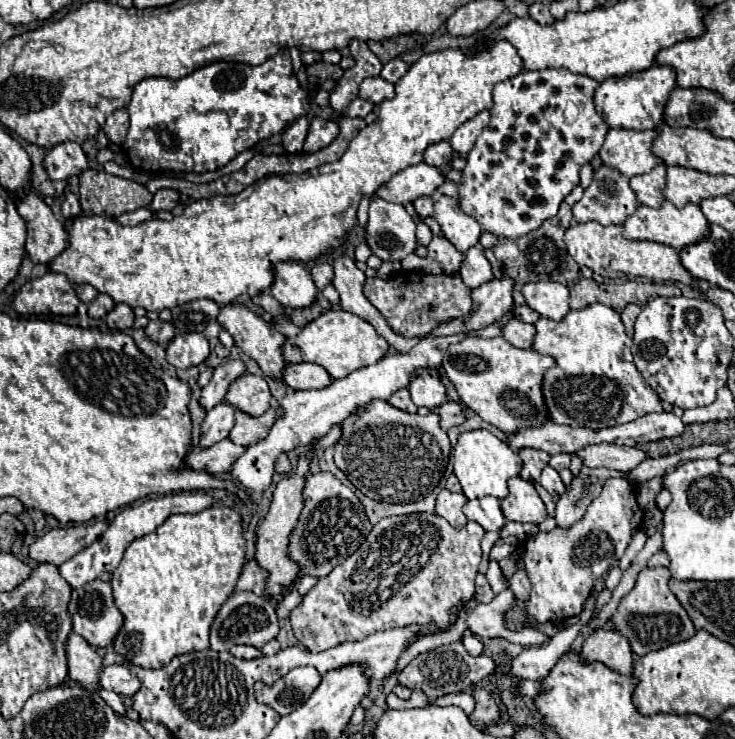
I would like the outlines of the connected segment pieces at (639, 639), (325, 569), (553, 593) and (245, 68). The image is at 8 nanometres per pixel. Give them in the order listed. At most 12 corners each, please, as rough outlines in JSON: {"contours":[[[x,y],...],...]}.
{"contours":[[[667,568],[641,570],[613,616],[637,656],[697,632]],[[307,476],[289,536],[297,578],[325,578],[371,532],[359,498]],[[609,478],[581,522],[527,538],[539,624],[579,614],[643,526],[635,486]],[[289,48],[141,80],[123,152],[211,172],[307,110]]]}

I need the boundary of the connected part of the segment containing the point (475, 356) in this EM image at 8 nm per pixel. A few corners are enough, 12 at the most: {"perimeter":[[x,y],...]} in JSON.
{"perimeter":[[499,338],[449,346],[461,402],[505,434],[543,426],[555,358]]}

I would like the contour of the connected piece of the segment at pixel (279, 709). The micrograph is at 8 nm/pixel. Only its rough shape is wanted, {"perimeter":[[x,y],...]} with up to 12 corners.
{"perimeter":[[293,668],[271,686],[257,682],[257,702],[289,714],[313,694],[315,668]]}

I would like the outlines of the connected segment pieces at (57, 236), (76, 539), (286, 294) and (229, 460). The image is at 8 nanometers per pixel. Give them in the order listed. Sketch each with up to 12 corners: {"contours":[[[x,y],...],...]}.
{"contours":[[[31,190],[15,204],[27,224],[25,248],[49,266],[69,246],[65,224]],[[109,520],[49,530],[29,546],[35,562],[65,560],[93,544]],[[299,262],[275,266],[271,296],[285,308],[307,308],[317,286]],[[227,438],[205,450],[189,450],[191,470],[225,476],[243,454]]]}

